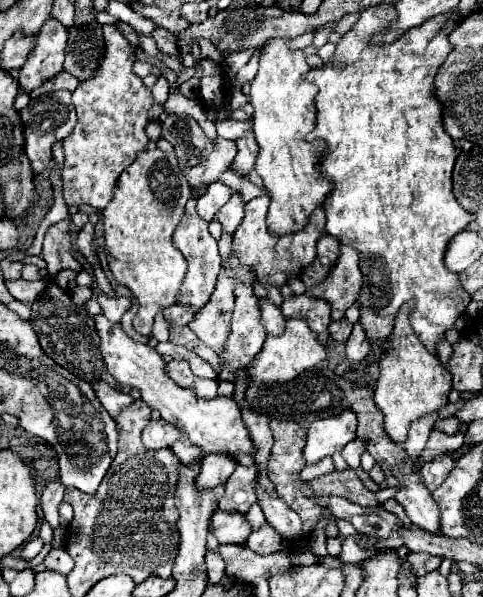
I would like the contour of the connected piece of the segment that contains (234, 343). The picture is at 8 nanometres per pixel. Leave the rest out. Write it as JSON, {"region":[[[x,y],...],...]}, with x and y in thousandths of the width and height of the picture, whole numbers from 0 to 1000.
{"region":[[[493,472],[484,492],[489,513],[480,529],[480,559],[472,563],[468,586],[455,596],[455,637],[484,637],[484,620],[509,616],[542,586],[542,576],[551,570],[551,553],[538,543],[538,509],[526,496],[522,476]]]}

